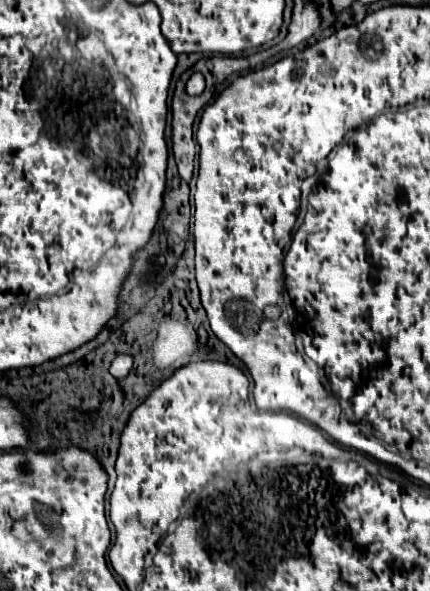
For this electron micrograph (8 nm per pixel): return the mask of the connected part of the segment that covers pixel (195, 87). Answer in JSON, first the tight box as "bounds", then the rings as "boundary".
{"bounds":[185,72,205,96],"boundary":[[[193,72],[191,78],[185,84],[185,92],[189,96],[199,96],[203,90],[205,90],[205,78],[203,78],[203,74],[201,72]]]}

